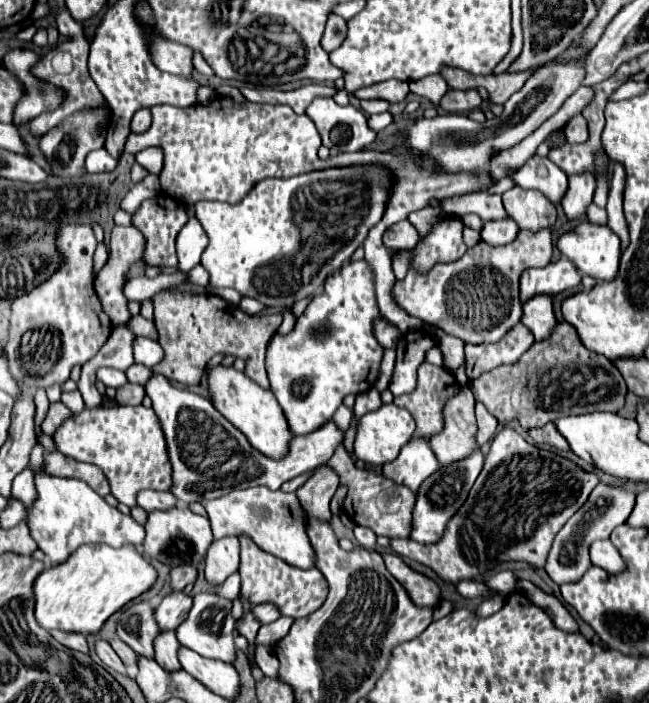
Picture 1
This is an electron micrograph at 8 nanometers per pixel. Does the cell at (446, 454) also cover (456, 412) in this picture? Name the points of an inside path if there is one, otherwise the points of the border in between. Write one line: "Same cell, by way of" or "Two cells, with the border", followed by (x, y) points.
Same cell, by way of (452, 426)

